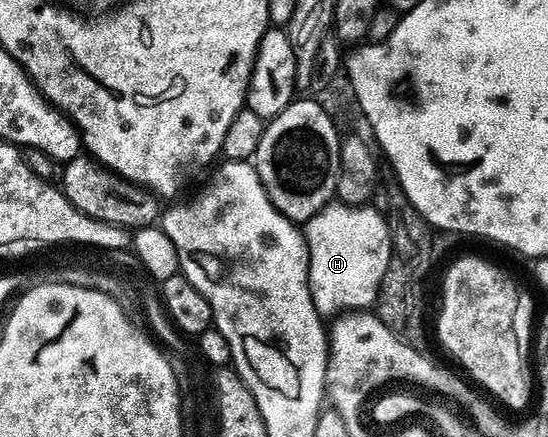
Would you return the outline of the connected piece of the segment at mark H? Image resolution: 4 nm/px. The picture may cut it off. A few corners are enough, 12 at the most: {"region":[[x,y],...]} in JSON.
{"region":[[332,201],[302,228],[320,316],[378,300],[391,227]]}

